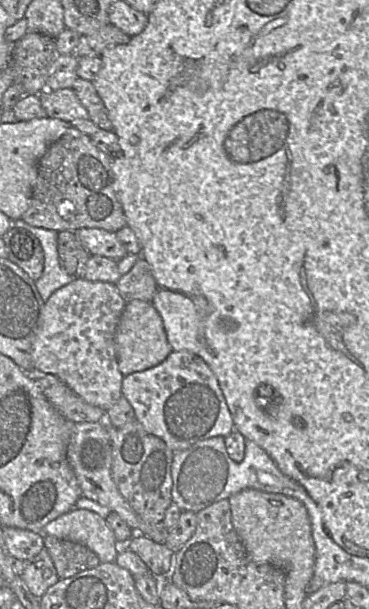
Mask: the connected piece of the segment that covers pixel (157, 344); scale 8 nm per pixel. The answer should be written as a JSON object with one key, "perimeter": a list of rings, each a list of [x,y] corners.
{"perimeter":[[[132,300],[126,303],[116,327],[114,344],[118,368],[124,376],[154,367],[172,352],[163,320],[151,301]]]}

